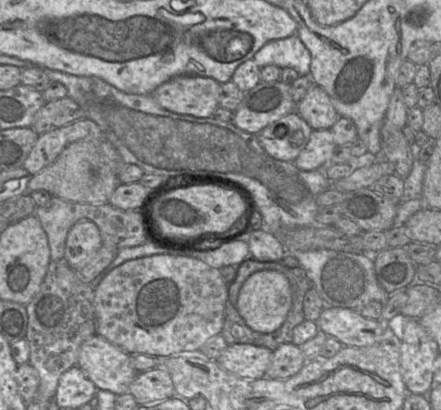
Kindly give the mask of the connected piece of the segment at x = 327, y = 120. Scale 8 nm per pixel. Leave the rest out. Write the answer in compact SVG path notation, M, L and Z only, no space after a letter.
M317 85L297 103L295 111L313 130L329 129L340 118L327 93Z

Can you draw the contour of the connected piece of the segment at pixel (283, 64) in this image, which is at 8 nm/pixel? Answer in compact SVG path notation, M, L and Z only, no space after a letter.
M296 34L266 43L252 59L260 68L267 65L281 69L289 67L296 70L299 76L310 71L310 52Z

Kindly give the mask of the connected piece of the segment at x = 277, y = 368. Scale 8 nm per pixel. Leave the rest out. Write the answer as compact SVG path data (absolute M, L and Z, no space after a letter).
M286 343L273 350L270 365L264 375L269 379L287 379L297 374L307 363L299 346Z

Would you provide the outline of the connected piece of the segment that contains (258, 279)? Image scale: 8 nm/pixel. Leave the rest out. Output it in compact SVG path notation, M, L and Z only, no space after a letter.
M261 270L252 274L242 285L236 309L246 325L260 333L276 331L284 323L292 306L290 281L280 271Z

